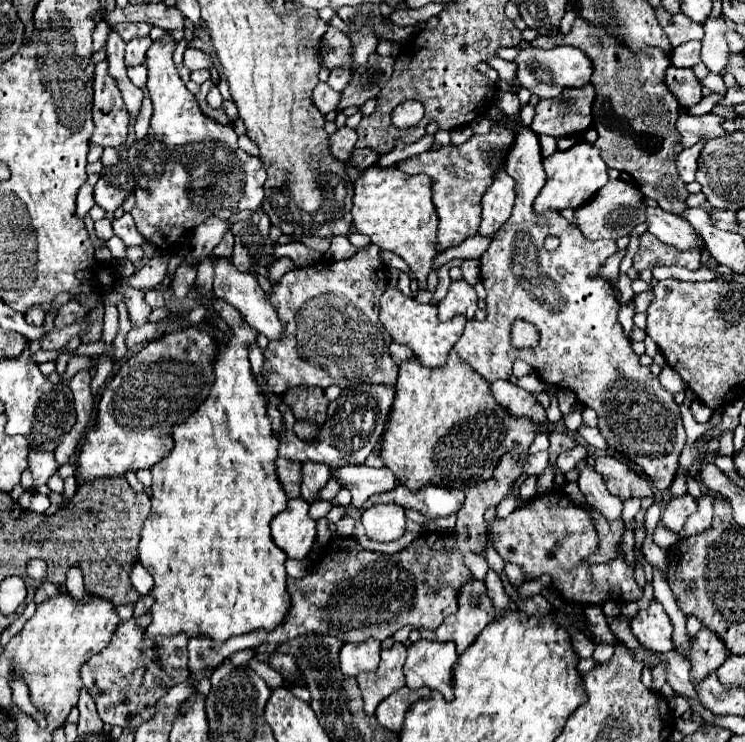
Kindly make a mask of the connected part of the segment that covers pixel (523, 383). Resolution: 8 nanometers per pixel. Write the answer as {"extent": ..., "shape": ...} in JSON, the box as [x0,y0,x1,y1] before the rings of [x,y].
{"extent":[517,373,545,393],"shape":[[[529,373],[529,375],[521,377],[517,381],[517,385],[523,387],[523,389],[527,389],[527,391],[531,391],[531,393],[543,393],[545,391],[545,383],[537,377],[537,373]]]}

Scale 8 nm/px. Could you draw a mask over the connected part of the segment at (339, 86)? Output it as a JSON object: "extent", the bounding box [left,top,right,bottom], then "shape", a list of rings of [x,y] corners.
{"extent":[327,69,351,91],"shape":[[[333,69],[327,83],[329,83],[331,89],[343,91],[351,83],[351,71],[349,69]]]}

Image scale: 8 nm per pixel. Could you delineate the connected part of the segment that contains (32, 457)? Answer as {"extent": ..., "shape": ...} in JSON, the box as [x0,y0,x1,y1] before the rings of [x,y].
{"extent":[29,449,57,485],"shape":[[[31,449],[29,451],[29,469],[33,471],[33,485],[41,485],[47,483],[47,479],[57,473],[57,461],[55,461],[55,453],[53,451],[45,451],[45,449]]]}

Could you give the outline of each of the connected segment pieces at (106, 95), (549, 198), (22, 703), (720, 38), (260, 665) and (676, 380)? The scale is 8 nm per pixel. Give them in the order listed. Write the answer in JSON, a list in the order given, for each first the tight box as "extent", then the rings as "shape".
[{"extent":[91,59,129,147],"shape":[[[107,59],[97,63],[93,80],[93,122],[95,131],[91,135],[91,143],[99,147],[121,147],[127,141],[127,127],[129,127],[129,113],[123,105],[121,91],[117,87],[117,81],[109,75],[109,65]]]},{"extent":[533,141,609,215],"shape":[[[585,141],[575,143],[567,151],[553,153],[551,157],[547,157],[543,161],[543,165],[545,165],[545,173],[547,173],[547,183],[533,203],[533,209],[537,215],[543,215],[547,211],[561,213],[563,209],[579,209],[585,203],[589,203],[601,187],[605,187],[609,183],[607,165],[603,163],[599,149],[591,143],[585,143]]]},{"extent":[13,681,45,725],"shape":[[[23,681],[13,683],[13,701],[15,701],[15,705],[17,705],[23,713],[33,715],[33,717],[39,721],[39,725],[45,725],[45,715],[39,713],[39,711],[31,705],[31,701],[29,701],[29,693],[27,693],[27,687],[23,685]]]},{"extent":[701,15,729,73],"shape":[[[725,15],[709,17],[703,23],[705,37],[703,37],[703,49],[701,49],[701,61],[709,67],[711,73],[721,73],[729,59],[729,43],[725,39],[727,23]]]},{"extent":[249,657,283,689],"shape":[[[251,657],[251,659],[249,659],[249,667],[253,667],[253,669],[257,671],[257,675],[261,675],[261,677],[265,679],[265,683],[267,683],[271,689],[283,685],[283,677],[281,677],[271,665],[259,661],[257,657]]]},{"extent":[659,365,685,393],"shape":[[[669,365],[661,369],[661,373],[659,373],[659,381],[661,381],[663,389],[665,389],[665,391],[669,391],[669,393],[685,391],[685,383],[683,383],[683,379],[681,379],[681,377],[679,377],[679,373],[677,373],[677,371],[673,371]]]}]

